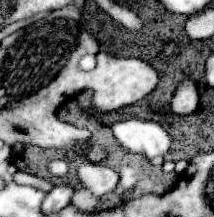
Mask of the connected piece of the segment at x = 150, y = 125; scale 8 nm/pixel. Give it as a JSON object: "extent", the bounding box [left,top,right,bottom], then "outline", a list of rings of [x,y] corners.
{"extent":[111,119,173,159],"outline":[[[127,119],[127,121],[117,121],[111,129],[115,139],[125,149],[129,149],[131,153],[141,153],[147,159],[165,155],[173,141],[169,131],[157,121]]]}

